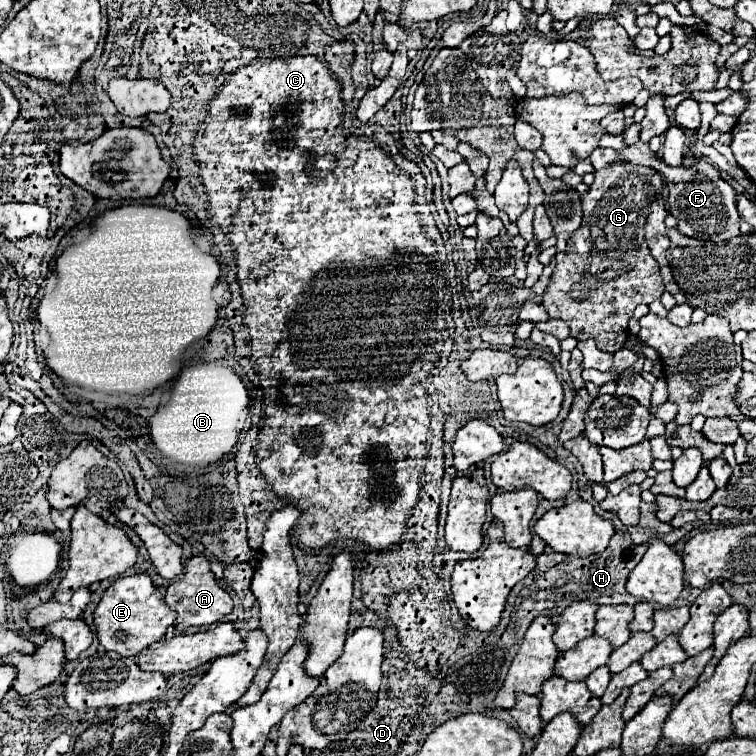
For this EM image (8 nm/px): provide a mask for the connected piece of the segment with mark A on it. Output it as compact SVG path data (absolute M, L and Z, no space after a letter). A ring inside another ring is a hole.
M196 555L196 557L186 559L184 573L168 585L166 603L168 603L170 609L174 609L178 613L174 627L180 633L184 633L188 627L212 625L212 623L220 621L224 615L228 615L234 607L234 601L232 601L230 593L226 593L226 589L216 581L214 573L210 571L210 563L204 555Z

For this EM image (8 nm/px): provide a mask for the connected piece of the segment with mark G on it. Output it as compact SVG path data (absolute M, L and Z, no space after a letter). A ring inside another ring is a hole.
M618 159L608 167L594 173L594 183L590 191L582 197L584 221L582 229L570 237L564 253L556 255L556 267L550 277L550 283L542 295L544 307L550 317L564 319L570 325L570 335L578 341L594 339L596 347L602 351L618 351L628 339L628 319L632 317L638 303L652 303L664 293L664 283L656 259L650 255L650 249L644 239L644 225L650 205L662 195L664 179L662 175L644 165L634 165L630 161Z

